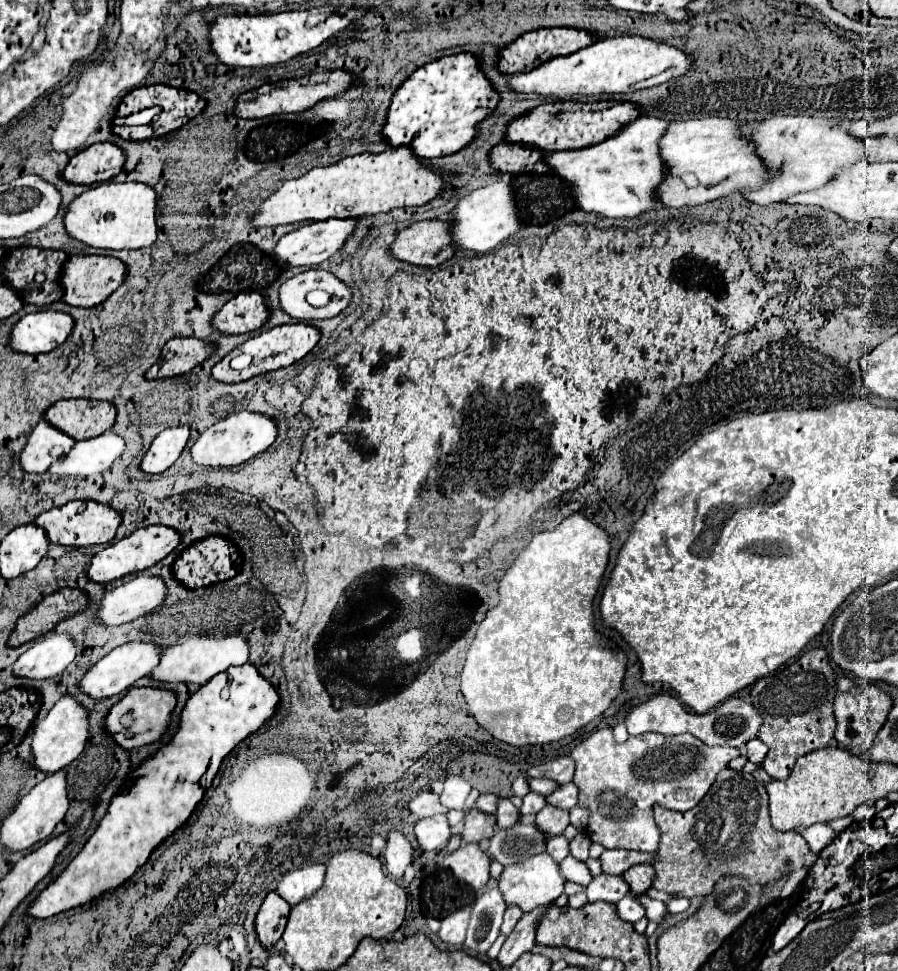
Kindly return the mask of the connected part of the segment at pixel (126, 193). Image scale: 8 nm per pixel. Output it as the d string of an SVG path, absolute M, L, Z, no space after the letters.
M102 182L76 196L64 214L64 230L70 238L108 250L132 250L150 246L156 240L156 192L138 182Z

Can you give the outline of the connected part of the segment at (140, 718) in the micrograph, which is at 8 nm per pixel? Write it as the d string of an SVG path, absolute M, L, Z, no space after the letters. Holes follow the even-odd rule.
M130 688L126 692L126 696L108 710L108 714L104 718L104 726L106 726L106 732L110 734L110 738L124 750L140 748L144 744L152 744L162 738L162 734L170 722L170 714L172 714L174 706L176 706L174 692L158 690L158 688ZM124 716L130 716L128 724L122 722Z

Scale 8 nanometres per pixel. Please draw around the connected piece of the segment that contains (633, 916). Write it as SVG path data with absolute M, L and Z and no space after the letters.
M630 892L624 900L620 900L620 902L616 904L616 914L618 914L620 920L634 924L634 922L638 922L638 920L644 918L644 908L636 902L634 894Z

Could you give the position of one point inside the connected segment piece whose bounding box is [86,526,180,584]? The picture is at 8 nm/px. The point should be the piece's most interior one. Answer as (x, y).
(143, 548)

